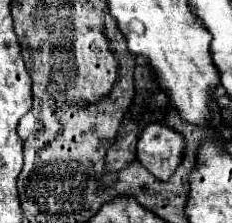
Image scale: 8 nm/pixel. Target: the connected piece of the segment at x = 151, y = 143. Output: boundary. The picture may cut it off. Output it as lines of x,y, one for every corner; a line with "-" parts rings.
151,123
143,129
137,143
137,159
157,179
167,181
177,171
185,153
185,137
167,125

